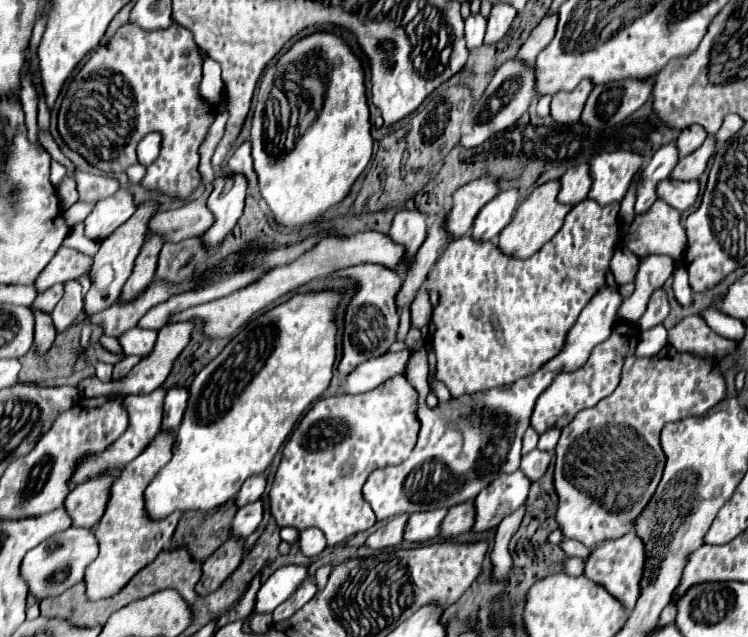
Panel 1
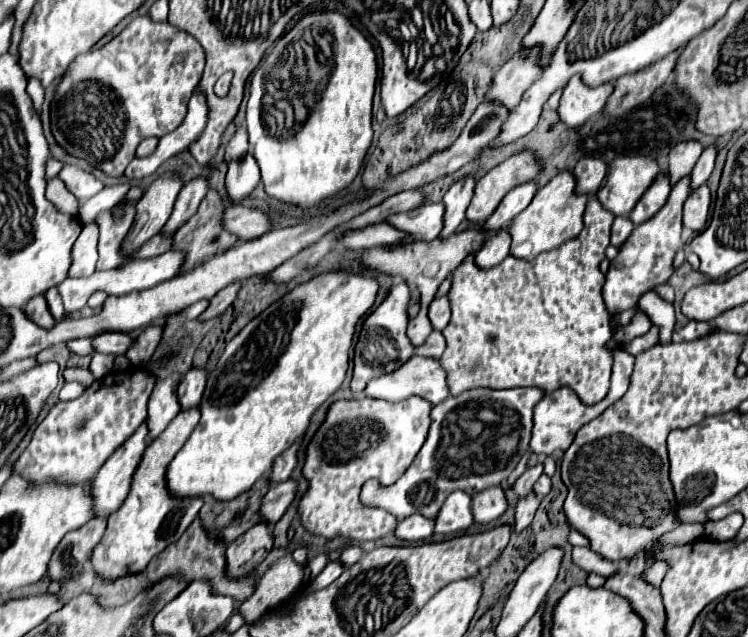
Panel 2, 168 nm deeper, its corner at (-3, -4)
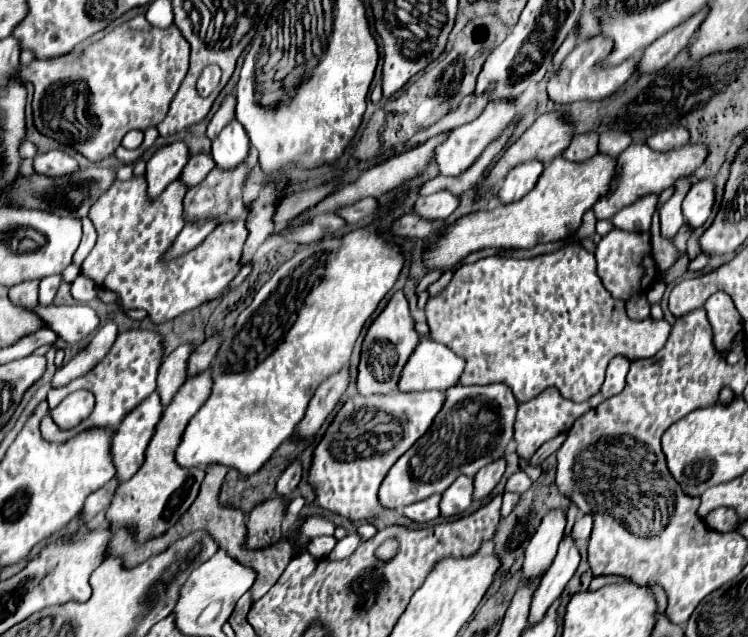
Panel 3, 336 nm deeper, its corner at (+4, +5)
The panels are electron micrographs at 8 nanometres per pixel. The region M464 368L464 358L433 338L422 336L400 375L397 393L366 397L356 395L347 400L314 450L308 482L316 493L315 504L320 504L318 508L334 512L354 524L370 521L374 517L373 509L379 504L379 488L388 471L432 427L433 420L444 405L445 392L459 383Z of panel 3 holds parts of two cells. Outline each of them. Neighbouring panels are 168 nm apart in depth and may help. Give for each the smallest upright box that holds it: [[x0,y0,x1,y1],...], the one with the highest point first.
[[397,336,464,393],[308,391,445,524]]

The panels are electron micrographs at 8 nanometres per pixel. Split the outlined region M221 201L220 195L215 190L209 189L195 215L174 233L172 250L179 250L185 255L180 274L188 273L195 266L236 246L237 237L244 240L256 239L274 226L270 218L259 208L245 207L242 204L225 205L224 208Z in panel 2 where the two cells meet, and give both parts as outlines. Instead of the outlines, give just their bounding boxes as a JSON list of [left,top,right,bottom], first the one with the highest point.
[[172,189,237,274],[221,204,274,240]]

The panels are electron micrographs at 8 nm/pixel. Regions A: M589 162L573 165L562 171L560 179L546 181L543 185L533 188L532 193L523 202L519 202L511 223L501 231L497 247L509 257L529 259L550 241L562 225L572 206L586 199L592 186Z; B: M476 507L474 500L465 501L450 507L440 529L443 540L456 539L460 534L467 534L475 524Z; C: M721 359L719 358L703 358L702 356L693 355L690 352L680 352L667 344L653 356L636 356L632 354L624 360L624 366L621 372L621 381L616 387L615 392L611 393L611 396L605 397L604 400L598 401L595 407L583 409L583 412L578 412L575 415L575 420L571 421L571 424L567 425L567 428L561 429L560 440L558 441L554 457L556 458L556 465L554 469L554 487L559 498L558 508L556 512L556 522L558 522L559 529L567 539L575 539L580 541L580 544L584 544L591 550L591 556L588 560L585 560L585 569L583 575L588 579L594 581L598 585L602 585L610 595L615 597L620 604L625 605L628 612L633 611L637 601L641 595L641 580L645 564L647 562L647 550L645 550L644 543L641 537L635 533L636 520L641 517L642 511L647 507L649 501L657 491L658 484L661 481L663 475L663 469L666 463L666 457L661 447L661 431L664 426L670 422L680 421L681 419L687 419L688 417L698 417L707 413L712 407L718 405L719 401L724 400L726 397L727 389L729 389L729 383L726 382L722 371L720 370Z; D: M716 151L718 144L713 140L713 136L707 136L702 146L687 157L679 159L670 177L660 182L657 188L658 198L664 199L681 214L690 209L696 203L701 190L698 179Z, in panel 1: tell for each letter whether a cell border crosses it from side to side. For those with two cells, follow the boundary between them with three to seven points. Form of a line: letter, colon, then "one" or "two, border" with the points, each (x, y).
A: two, border (559, 179), (560, 188), (556, 197), (560, 202), (571, 206)
B: one
C: two, border (634, 532), (628, 532), (615, 539), (604, 540), (591, 550)
D: two, border (669, 178), (683, 181), (697, 180)

